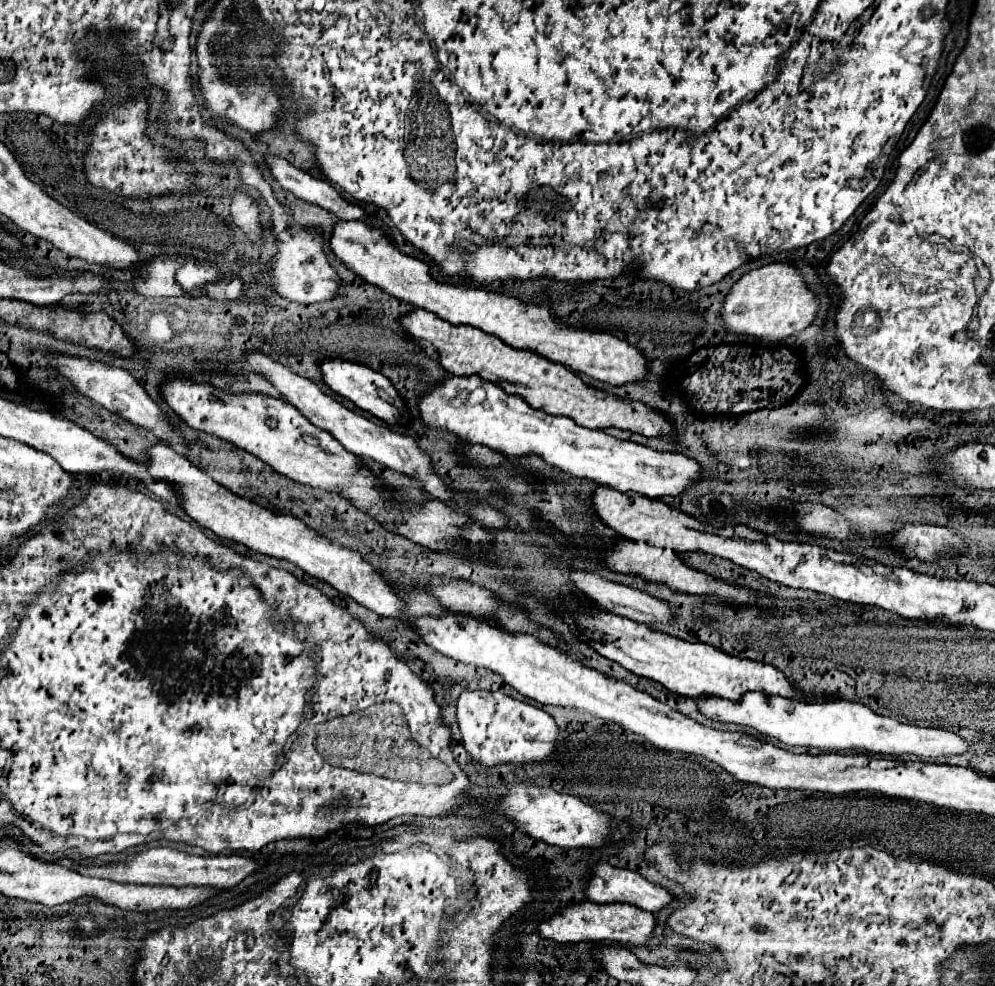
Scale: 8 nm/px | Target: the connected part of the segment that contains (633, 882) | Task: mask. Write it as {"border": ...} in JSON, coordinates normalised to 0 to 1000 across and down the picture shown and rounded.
{"border":[[[602,875],[596,879],[594,894],[588,900],[588,908],[596,916],[634,916],[634,918],[648,922],[648,924],[654,924],[654,926],[660,926],[660,924],[668,922],[674,914],[678,914],[678,908],[674,904],[670,904],[668,900],[664,900],[656,894],[650,894],[648,889],[644,889],[638,883],[620,881],[610,875]]]}

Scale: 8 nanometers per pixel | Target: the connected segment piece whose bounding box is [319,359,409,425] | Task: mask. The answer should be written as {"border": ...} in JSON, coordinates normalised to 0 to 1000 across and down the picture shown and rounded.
{"border":[[[325,364],[321,368],[321,376],[331,395],[335,395],[339,401],[351,405],[353,409],[357,409],[361,415],[375,419],[377,423],[385,425],[391,431],[411,427],[409,413],[407,413],[405,405],[399,401],[399,397],[395,395],[393,386],[389,382],[385,382],[383,378],[371,374],[369,370],[353,368],[353,366],[345,366],[345,364]]]}

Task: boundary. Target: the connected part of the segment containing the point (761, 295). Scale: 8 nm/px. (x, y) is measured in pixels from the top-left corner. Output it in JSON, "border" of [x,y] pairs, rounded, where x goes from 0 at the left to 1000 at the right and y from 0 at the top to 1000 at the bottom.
{"border":[[[773,267],[749,277],[729,299],[723,319],[729,336],[769,348],[781,348],[813,332],[821,317],[819,299],[809,291],[801,273],[791,267]]]}

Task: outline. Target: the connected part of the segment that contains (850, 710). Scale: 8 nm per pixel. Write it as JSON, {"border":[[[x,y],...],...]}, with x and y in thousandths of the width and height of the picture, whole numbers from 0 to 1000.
{"border":[[[755,701],[755,703],[749,703],[743,713],[723,709],[723,707],[701,709],[701,713],[703,713],[703,719],[713,729],[753,735],[767,745],[781,747],[789,756],[809,756],[809,758],[821,758],[827,762],[837,762],[837,764],[855,762],[855,760],[871,760],[871,764],[877,764],[877,766],[893,766],[893,768],[918,766],[922,770],[942,772],[944,768],[968,766],[978,756],[976,752],[964,747],[958,741],[906,733],[897,727],[877,723],[873,717],[865,713],[845,711],[845,709],[829,711],[829,713],[809,713],[809,711],[787,709],[783,705],[779,707],[779,705]]]}

